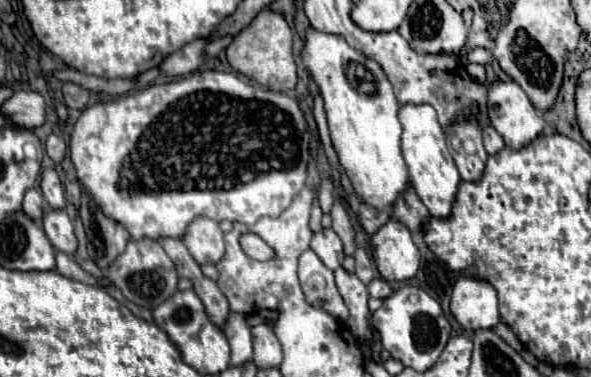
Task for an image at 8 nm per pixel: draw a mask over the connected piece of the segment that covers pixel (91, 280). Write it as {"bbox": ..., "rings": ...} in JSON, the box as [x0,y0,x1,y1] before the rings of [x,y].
{"bbox":[55,253,97,285],"rings":[[[59,253],[55,255],[55,263],[57,263],[57,271],[69,279],[75,279],[75,281],[81,281],[81,283],[87,283],[87,285],[97,285],[97,279],[93,275],[89,275],[87,271],[83,271],[69,255],[65,253]]]}

